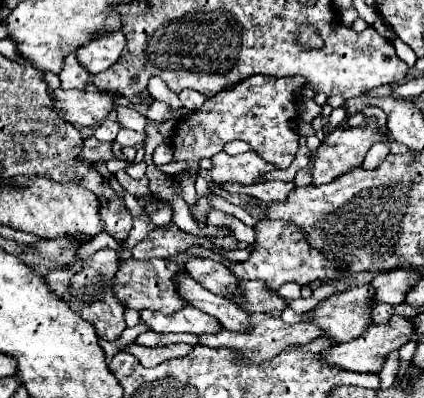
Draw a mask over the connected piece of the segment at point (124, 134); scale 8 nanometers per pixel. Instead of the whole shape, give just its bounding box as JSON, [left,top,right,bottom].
[116,129,146,147]

